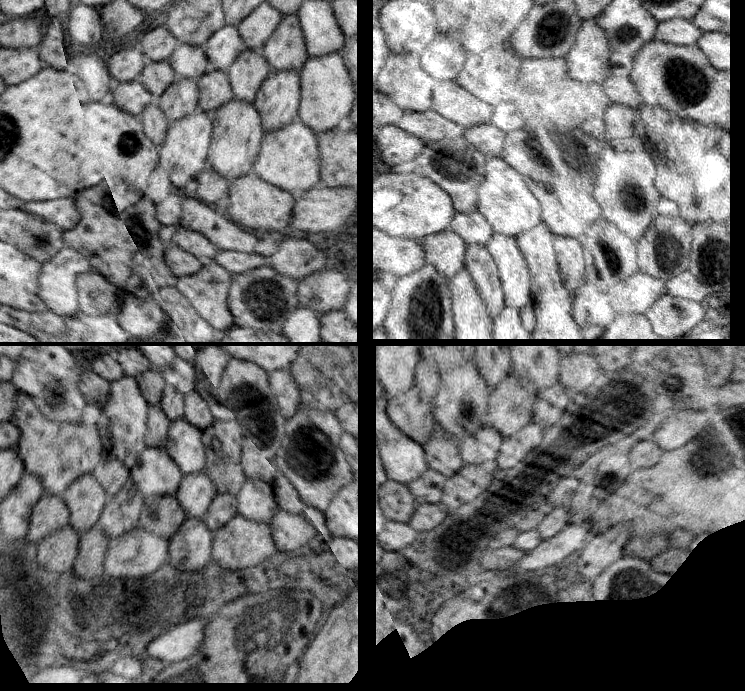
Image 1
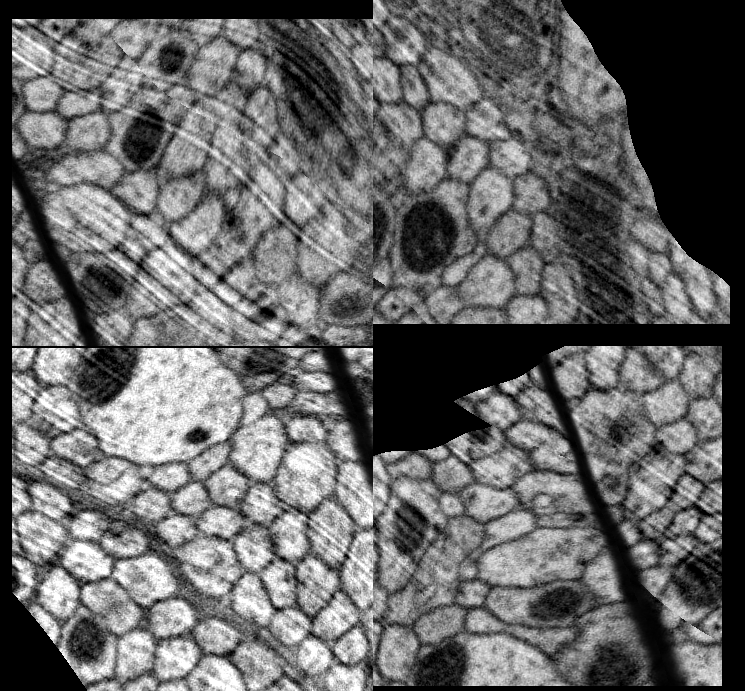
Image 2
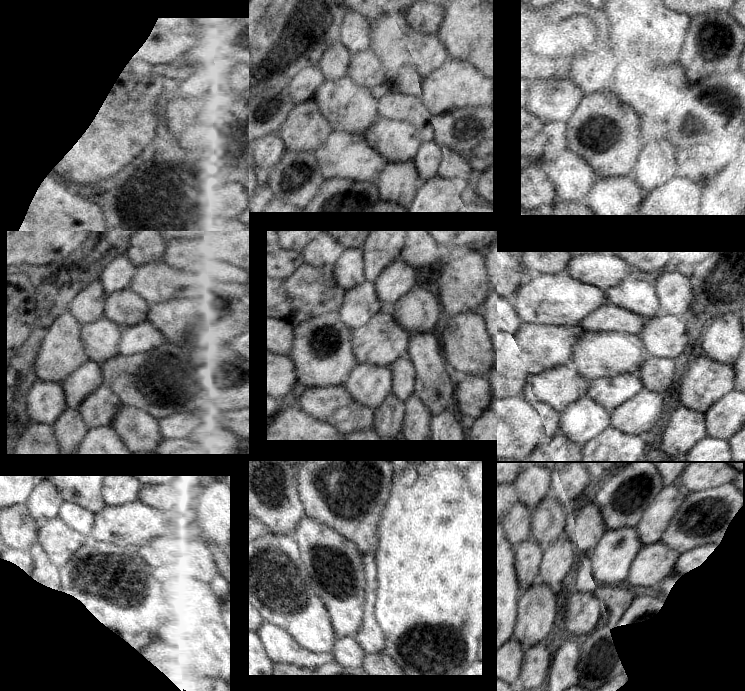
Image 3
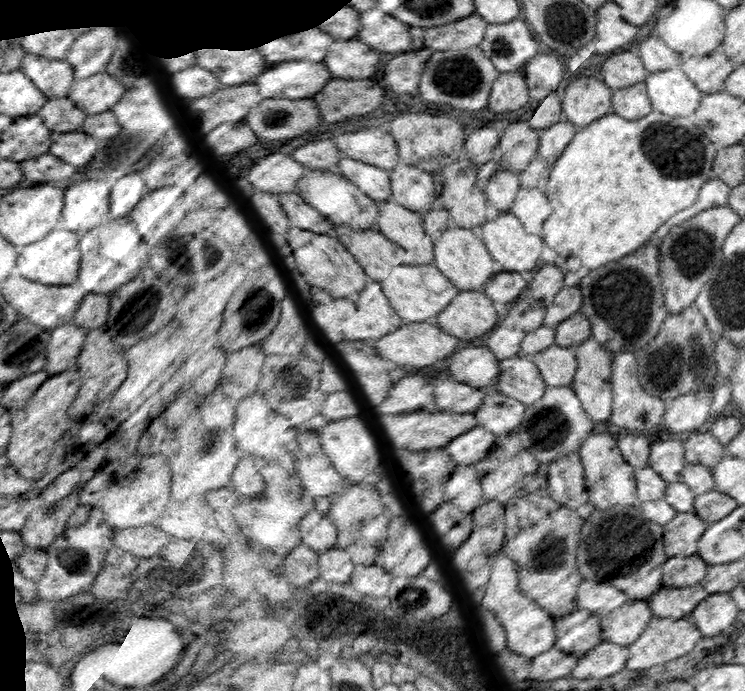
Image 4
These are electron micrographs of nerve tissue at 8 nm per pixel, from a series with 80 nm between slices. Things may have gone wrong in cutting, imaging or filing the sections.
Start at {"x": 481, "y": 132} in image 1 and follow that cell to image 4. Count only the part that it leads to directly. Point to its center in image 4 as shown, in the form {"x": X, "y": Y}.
{"x": 243, "y": 371}

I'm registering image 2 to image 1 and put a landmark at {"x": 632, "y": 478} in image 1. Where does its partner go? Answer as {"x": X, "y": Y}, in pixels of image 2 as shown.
{"x": 364, "y": 27}

